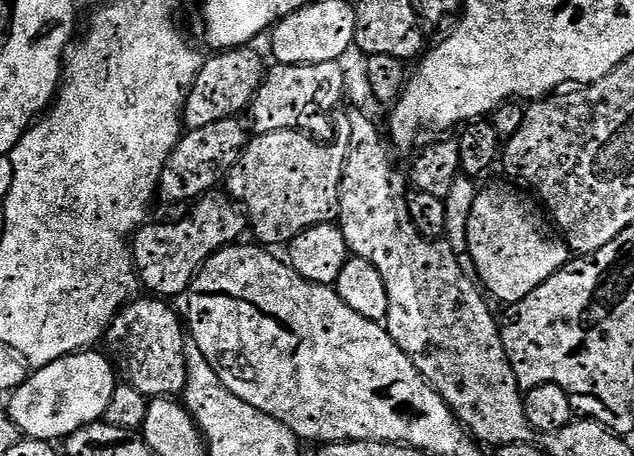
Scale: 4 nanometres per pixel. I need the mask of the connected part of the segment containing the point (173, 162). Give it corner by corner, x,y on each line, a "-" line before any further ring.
236,117
219,119
217,123
189,130
170,153
158,176
158,195
164,199
173,199
176,203
184,203
187,199
196,201
207,196
211,192
208,190
216,183
216,167
223,168
231,164
250,138
249,132
240,128
240,121

